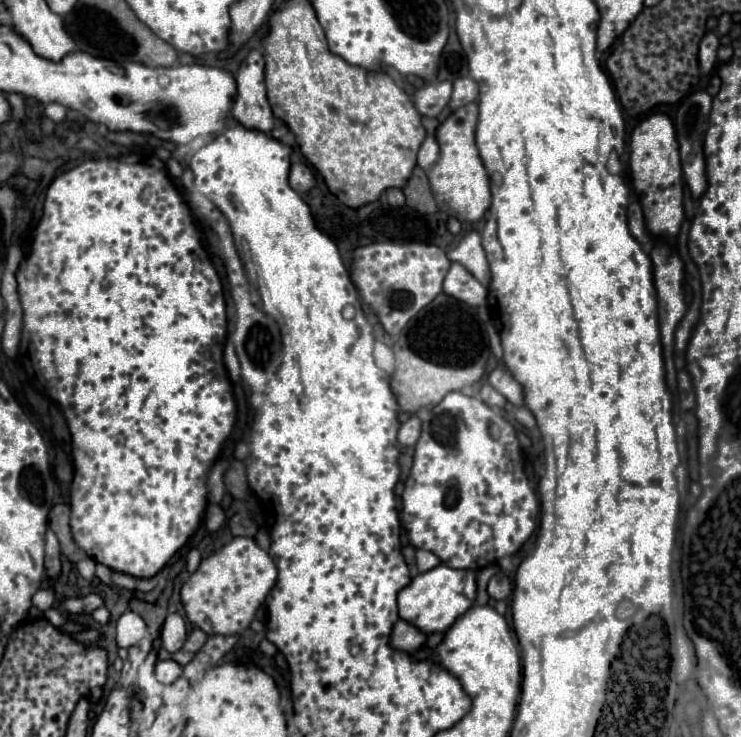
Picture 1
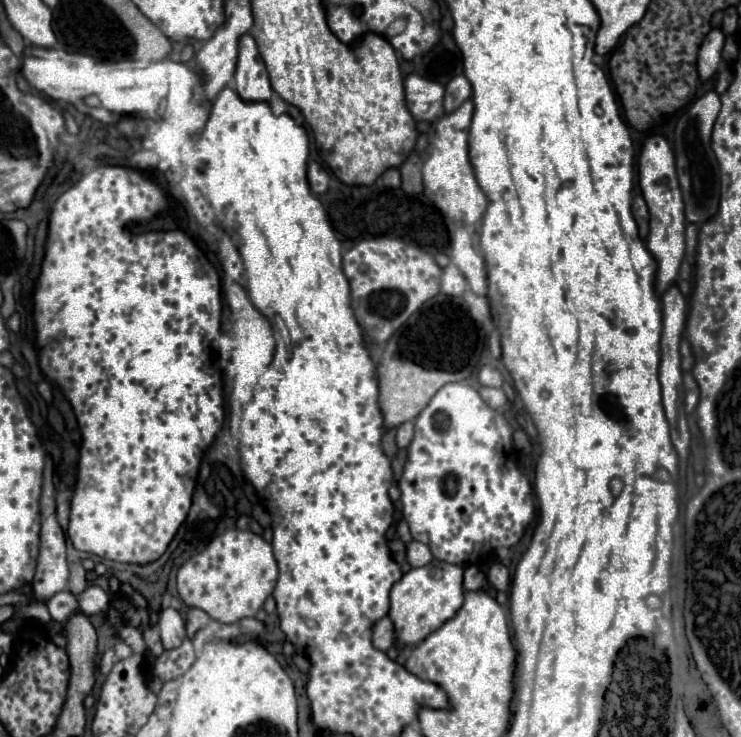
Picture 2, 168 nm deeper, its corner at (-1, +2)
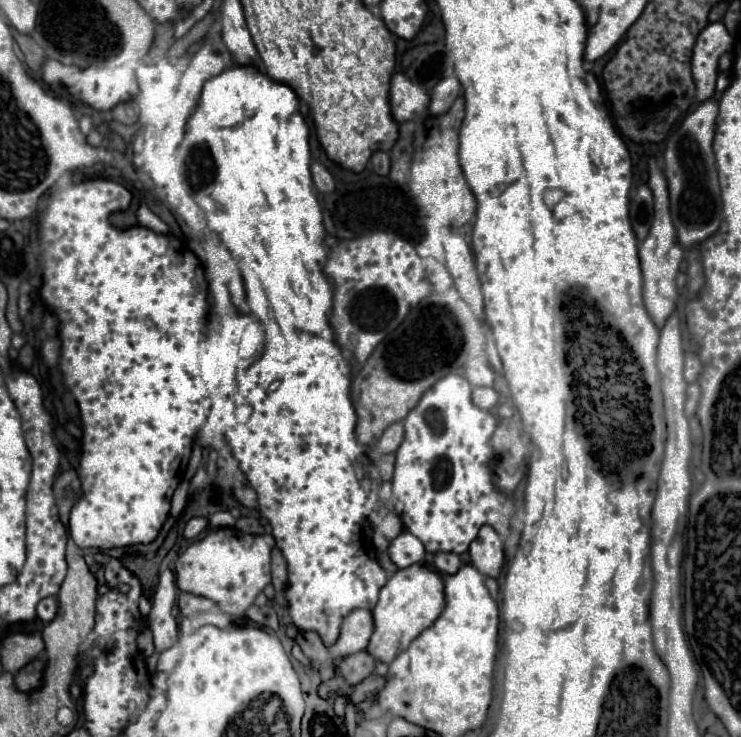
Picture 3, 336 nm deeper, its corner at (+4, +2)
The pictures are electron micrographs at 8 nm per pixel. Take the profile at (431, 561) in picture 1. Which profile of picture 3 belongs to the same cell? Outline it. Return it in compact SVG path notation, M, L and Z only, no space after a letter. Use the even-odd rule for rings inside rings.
M403 531L401 535L397 535L389 545L389 557L399 569L405 569L409 565L423 561L425 553L427 551L425 551L423 543L409 531Z

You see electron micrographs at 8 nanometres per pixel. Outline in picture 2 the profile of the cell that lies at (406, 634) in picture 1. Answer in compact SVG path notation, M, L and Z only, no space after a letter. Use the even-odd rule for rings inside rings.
M384 617L380 619L376 625L374 625L374 647L380 649L380 651L388 651L390 647L396 645L396 635L394 635L394 623L390 621L390 617Z

